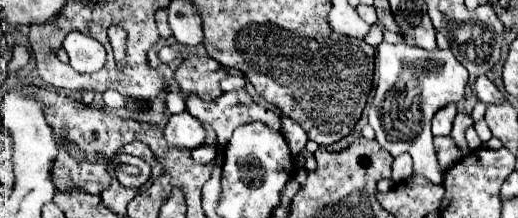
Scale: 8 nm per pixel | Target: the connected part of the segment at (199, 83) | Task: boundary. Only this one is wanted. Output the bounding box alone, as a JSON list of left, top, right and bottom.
[175,56,229,100]

